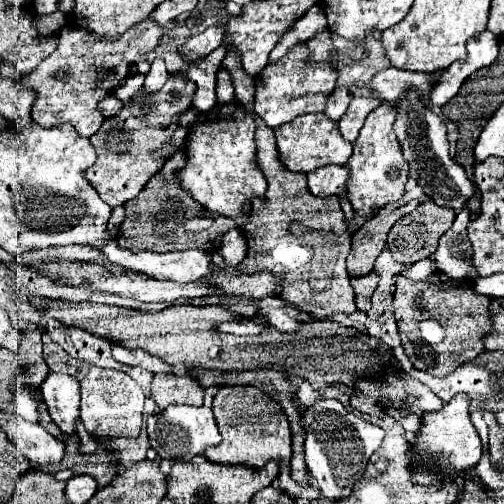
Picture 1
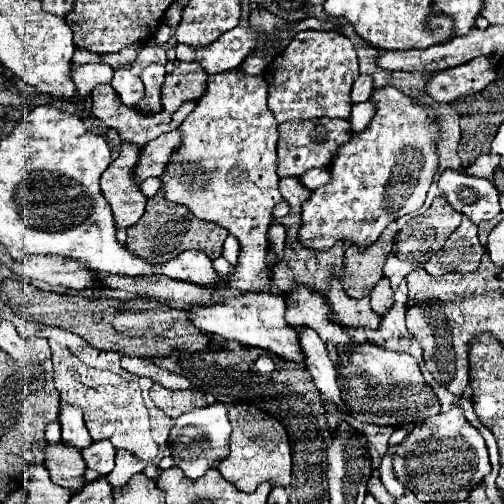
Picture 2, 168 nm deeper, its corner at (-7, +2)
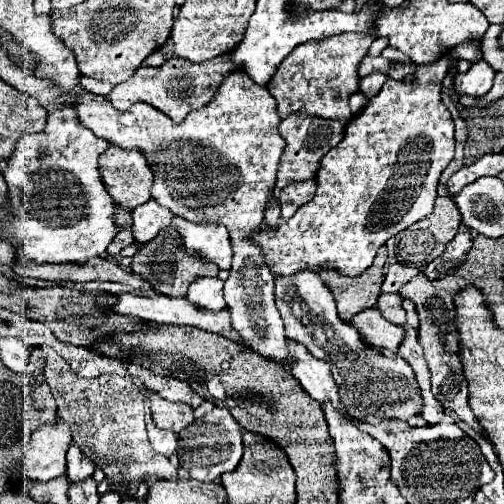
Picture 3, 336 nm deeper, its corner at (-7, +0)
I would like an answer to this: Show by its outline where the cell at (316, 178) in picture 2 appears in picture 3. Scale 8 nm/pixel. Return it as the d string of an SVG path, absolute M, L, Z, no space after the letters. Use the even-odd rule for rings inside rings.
M311 179L311 181L303 181L303 183L293 183L293 185L287 185L281 189L281 195L279 195L279 203L281 203L281 215L285 219L293 217L293 213L309 203L315 195L315 189L317 189L317 183Z

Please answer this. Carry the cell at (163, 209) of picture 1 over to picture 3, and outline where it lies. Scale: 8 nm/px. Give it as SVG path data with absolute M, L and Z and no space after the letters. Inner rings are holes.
M165 229L161 231L153 241L139 245L139 251L133 255L133 265L131 271L139 277L143 277L145 281L151 283L151 287L167 297L185 297L189 285L199 279L199 277L217 277L219 267L199 259L199 257L191 257L189 253L185 253L183 245L181 245L181 237L177 231L173 229Z

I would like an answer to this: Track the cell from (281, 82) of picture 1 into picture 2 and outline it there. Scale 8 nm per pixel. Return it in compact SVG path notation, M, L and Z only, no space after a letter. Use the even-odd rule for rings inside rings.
M301 31L285 47L285 51L281 51L273 63L267 65L263 73L269 85L267 105L277 123L313 117L349 119L349 91L357 75L357 53L347 37L337 31Z

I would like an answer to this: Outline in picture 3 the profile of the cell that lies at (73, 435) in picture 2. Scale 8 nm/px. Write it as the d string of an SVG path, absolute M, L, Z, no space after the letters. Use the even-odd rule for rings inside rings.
M71 445L71 449L67 451L67 479L71 483L81 483L83 479L93 477L93 473L93 461L87 455L83 455L77 445Z

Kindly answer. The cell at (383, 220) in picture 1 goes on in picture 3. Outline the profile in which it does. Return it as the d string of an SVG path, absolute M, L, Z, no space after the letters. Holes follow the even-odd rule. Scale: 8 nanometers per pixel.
M381 247L373 265L359 277L343 277L337 271L321 269L319 277L329 287L337 301L339 317L343 321L351 321L353 315L375 307L379 295L381 295L381 283L383 283L383 267L387 259L387 249Z

